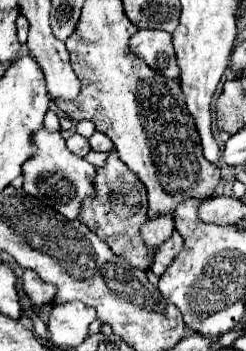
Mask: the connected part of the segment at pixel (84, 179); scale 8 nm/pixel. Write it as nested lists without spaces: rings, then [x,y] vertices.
[[[41,128],[39,132],[33,134],[33,144],[37,152],[23,164],[23,190],[29,192],[31,196],[37,196],[43,204],[49,204],[53,210],[61,212],[69,220],[77,220],[81,202],[87,196],[95,194],[93,192],[95,166],[71,154],[59,132],[49,132]]]

